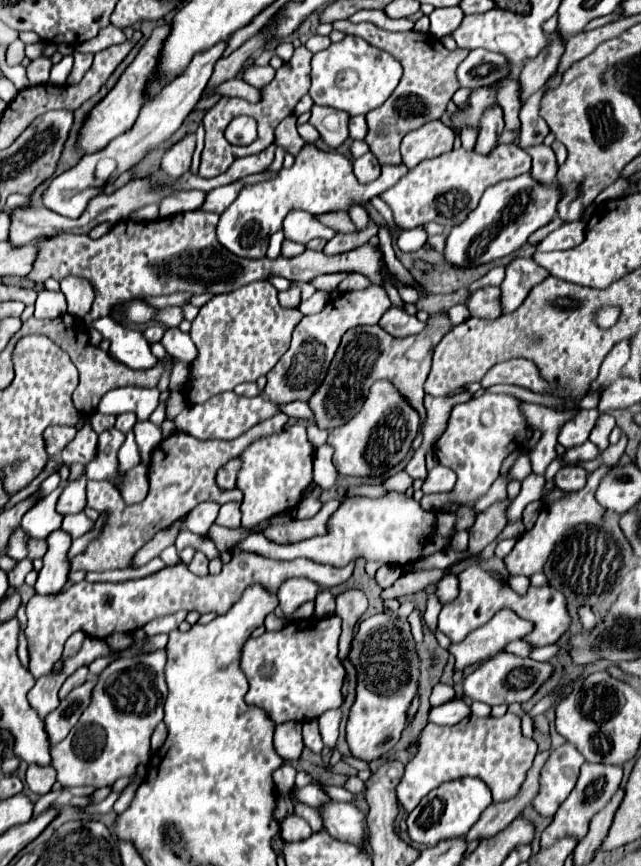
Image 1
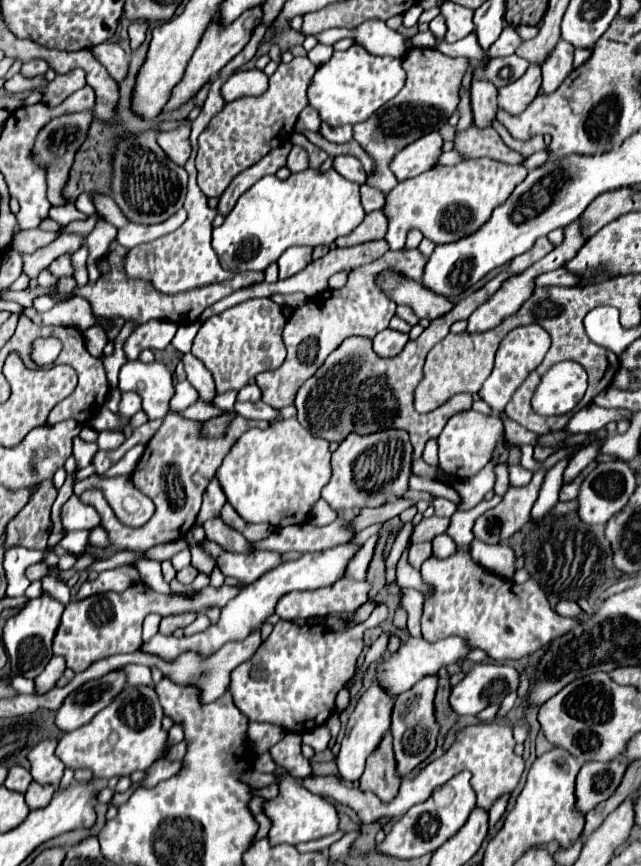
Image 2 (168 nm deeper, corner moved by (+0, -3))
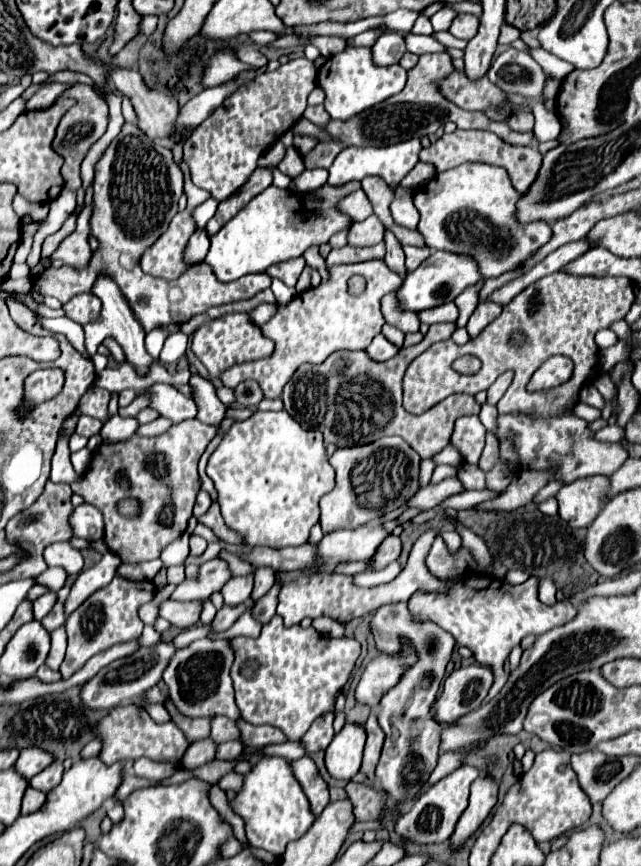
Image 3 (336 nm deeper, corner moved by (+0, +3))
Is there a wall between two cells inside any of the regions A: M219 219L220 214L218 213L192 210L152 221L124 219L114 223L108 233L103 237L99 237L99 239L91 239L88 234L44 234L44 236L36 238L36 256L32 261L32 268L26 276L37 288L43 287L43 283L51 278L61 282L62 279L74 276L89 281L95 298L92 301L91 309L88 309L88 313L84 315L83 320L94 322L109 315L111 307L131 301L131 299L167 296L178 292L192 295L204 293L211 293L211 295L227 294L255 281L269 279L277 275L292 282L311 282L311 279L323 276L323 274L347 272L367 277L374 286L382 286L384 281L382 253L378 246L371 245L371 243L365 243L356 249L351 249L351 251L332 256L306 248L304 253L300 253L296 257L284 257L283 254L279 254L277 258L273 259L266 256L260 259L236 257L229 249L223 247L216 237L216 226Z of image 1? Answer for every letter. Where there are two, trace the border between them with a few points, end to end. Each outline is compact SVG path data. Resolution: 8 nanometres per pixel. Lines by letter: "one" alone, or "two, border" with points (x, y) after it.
A: one

